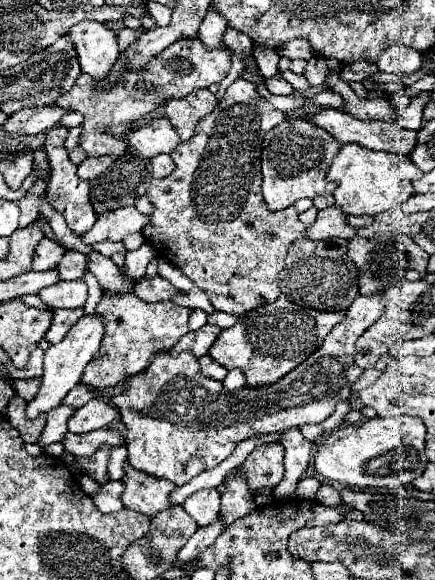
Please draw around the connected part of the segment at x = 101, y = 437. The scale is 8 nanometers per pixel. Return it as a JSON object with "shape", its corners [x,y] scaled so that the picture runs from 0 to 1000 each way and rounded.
{"shape":[[[228,738],[200,748],[154,748],[154,755],[145,759],[149,779],[172,783],[172,786],[209,786],[232,769],[264,772],[278,766],[283,766],[283,752],[255,738]]]}

